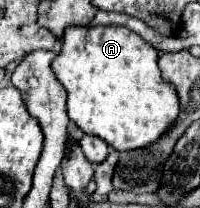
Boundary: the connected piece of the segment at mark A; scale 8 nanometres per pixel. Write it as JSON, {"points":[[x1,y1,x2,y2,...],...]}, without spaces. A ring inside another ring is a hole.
{"points":[[96,25,96,27,66,27,62,35,62,49,52,61,52,71,56,79,68,93,68,117,84,133,80,147,86,159,94,165,108,157,108,145,116,151,132,151,156,141,178,117,178,95,170,83,166,83,158,69,158,51,148,45,138,33,120,25]]}

